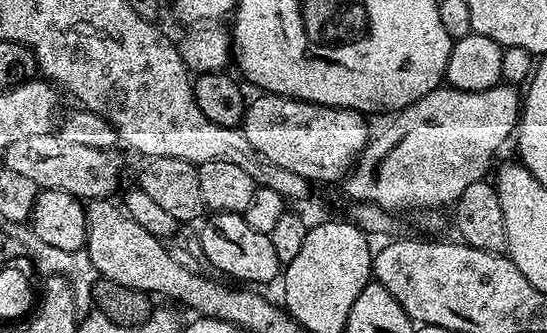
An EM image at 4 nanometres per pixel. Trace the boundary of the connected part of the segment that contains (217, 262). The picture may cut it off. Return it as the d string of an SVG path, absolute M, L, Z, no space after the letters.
M212 213L210 217L198 227L200 230L197 231L197 237L203 249L203 258L213 269L228 274L228 276L223 275L228 279L240 278L243 281L240 283L243 284L271 282L274 278L276 281L280 277L281 264L277 260L277 251L274 250L271 243L271 235L249 228L242 214Z

